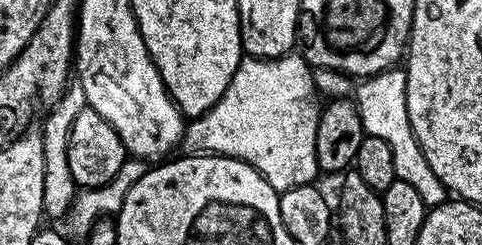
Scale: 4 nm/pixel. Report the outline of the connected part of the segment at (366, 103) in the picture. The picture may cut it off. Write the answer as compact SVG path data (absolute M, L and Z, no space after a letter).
M394 68L373 74L358 86L361 87L355 93L355 101L366 135L383 140L391 147L398 179L411 184L411 188L415 188L415 192L423 196L426 207L440 206L446 201L447 191L439 176L431 172L431 164L427 164L427 156L423 156L423 148L419 148L415 132L411 132L411 120L407 116L407 76L404 69Z

